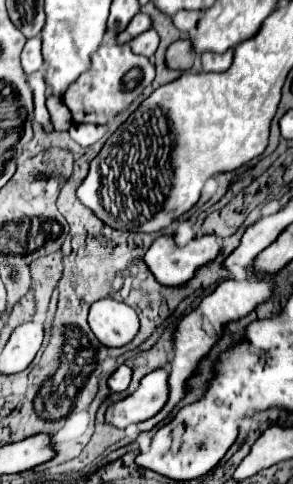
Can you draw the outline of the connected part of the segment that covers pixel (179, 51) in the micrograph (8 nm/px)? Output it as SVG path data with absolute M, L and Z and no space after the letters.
M178 40L178 42L174 42L174 44L166 50L164 62L166 62L166 66L168 66L170 70L180 70L180 72L190 70L190 68L192 68L192 62L194 62L190 40Z

